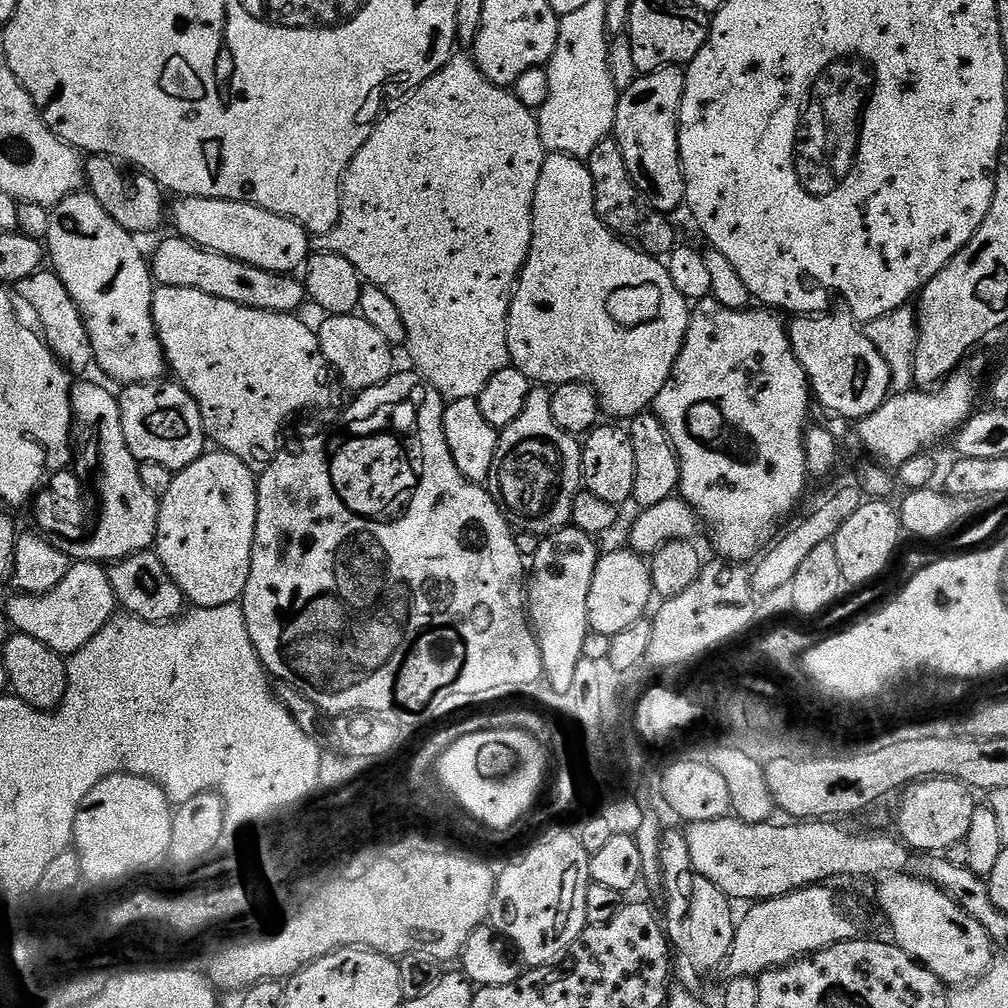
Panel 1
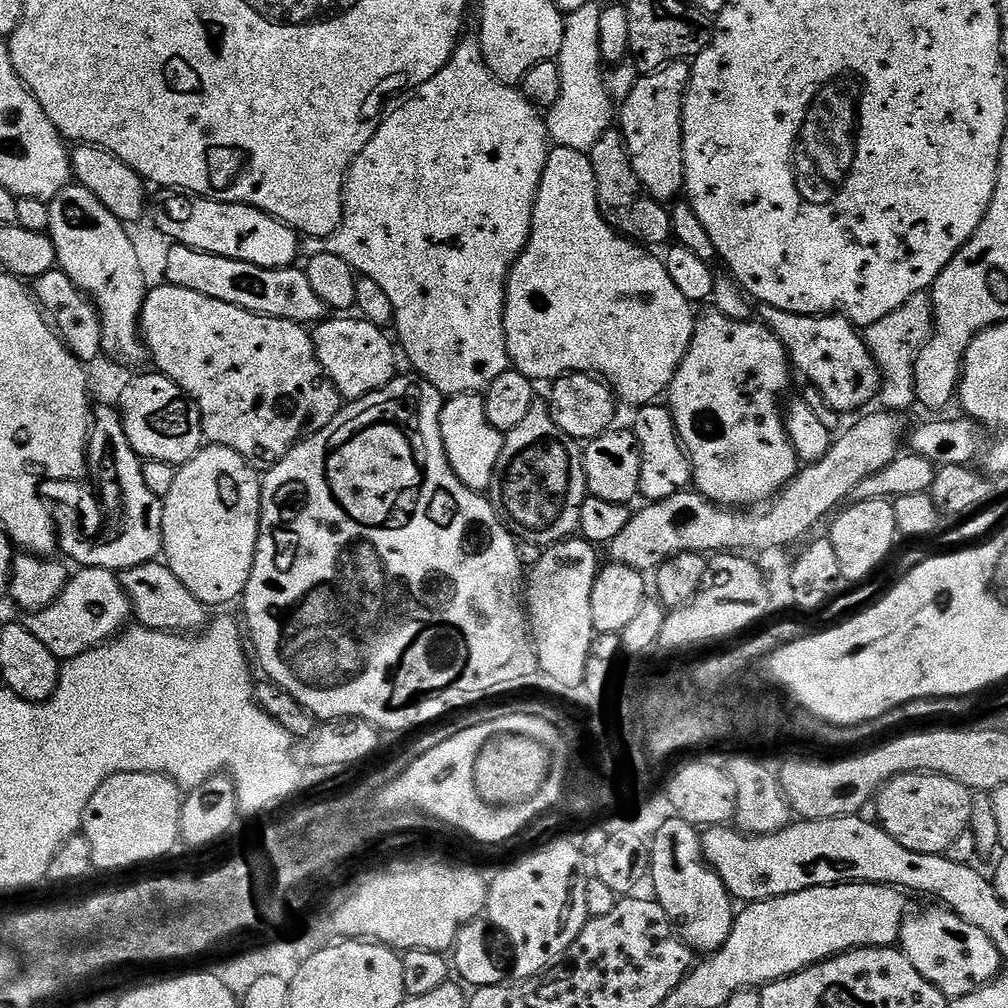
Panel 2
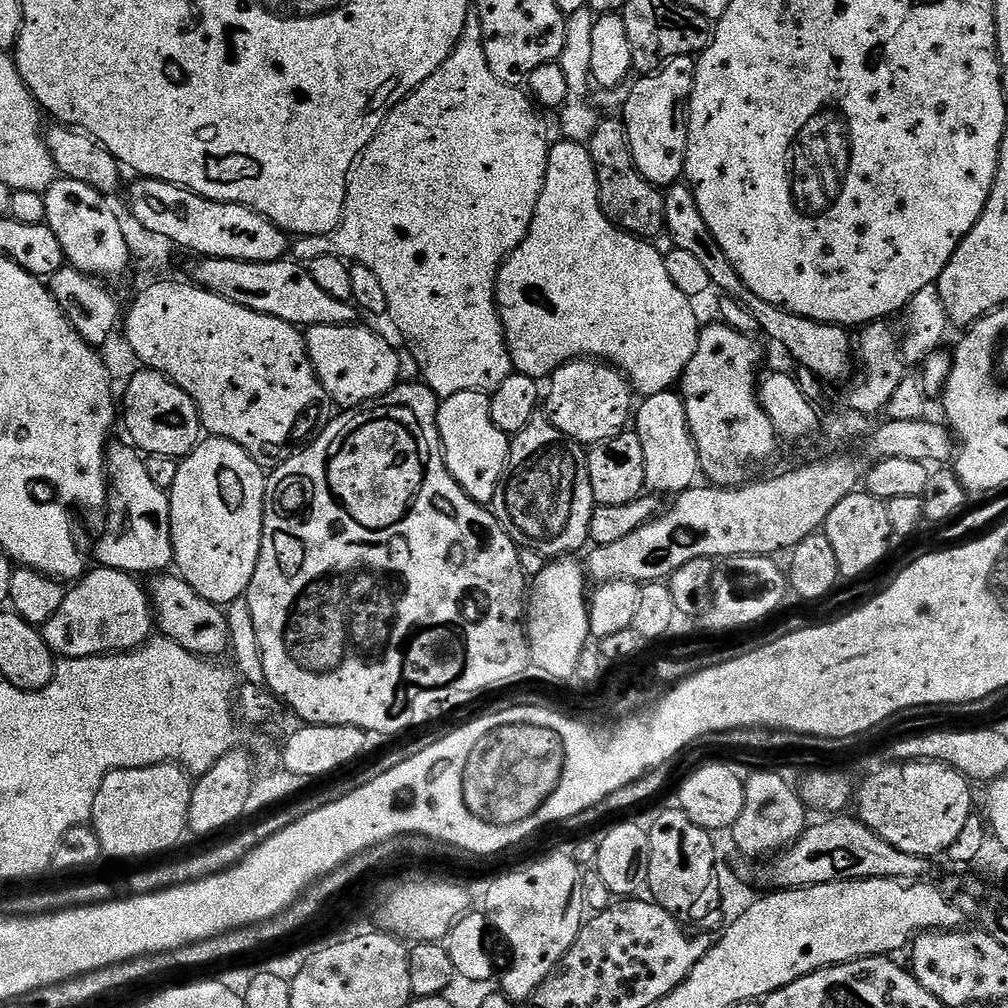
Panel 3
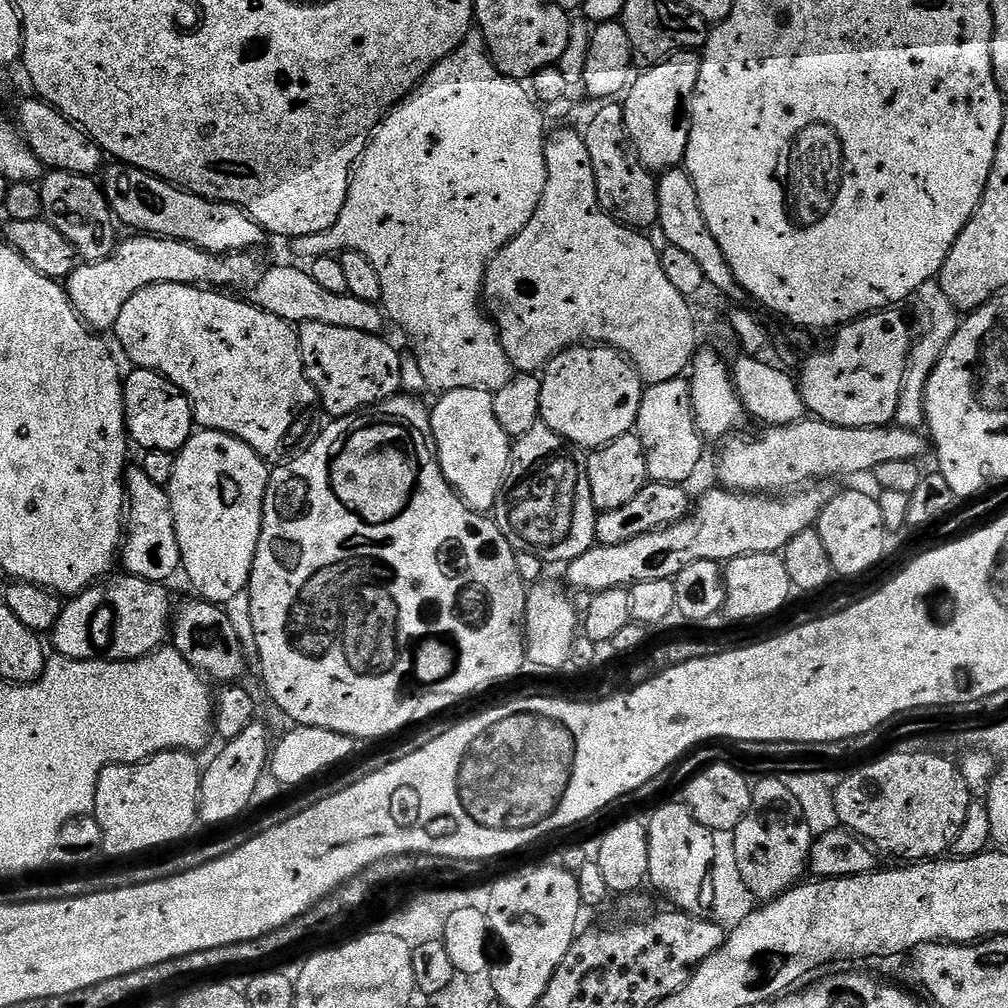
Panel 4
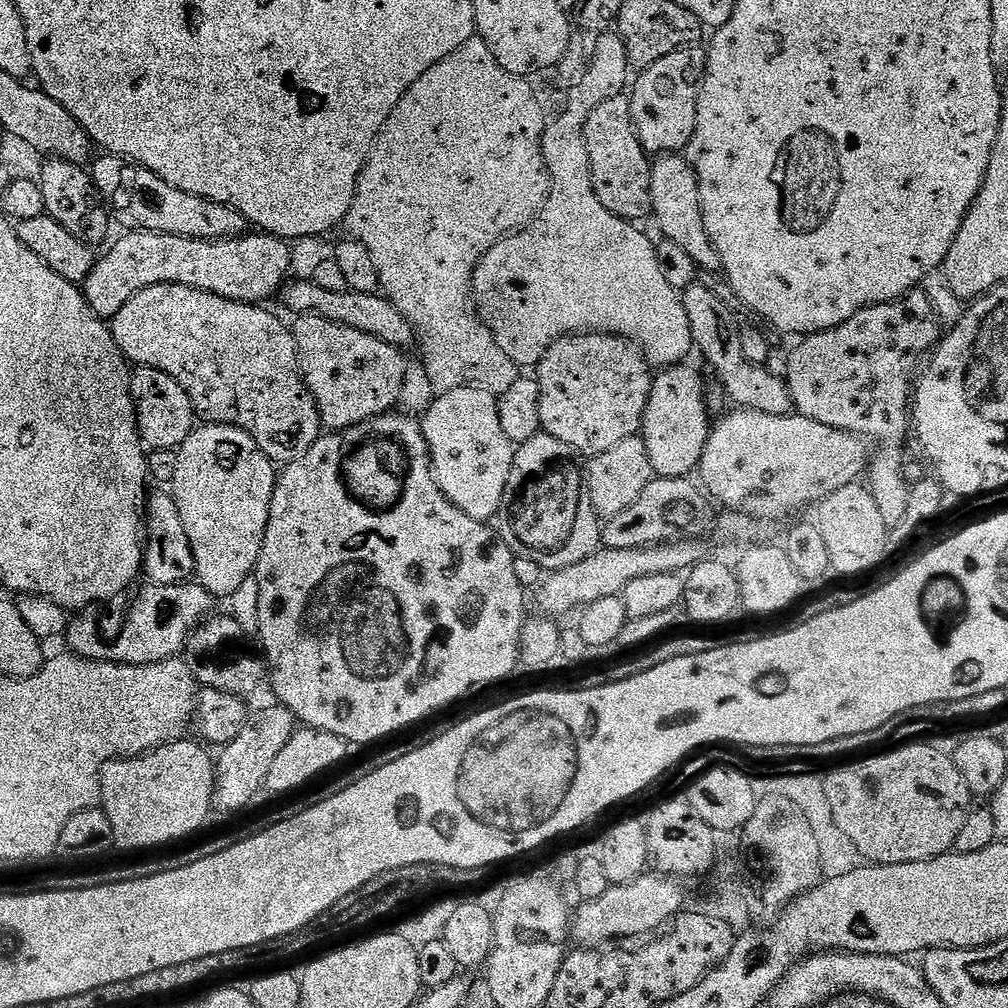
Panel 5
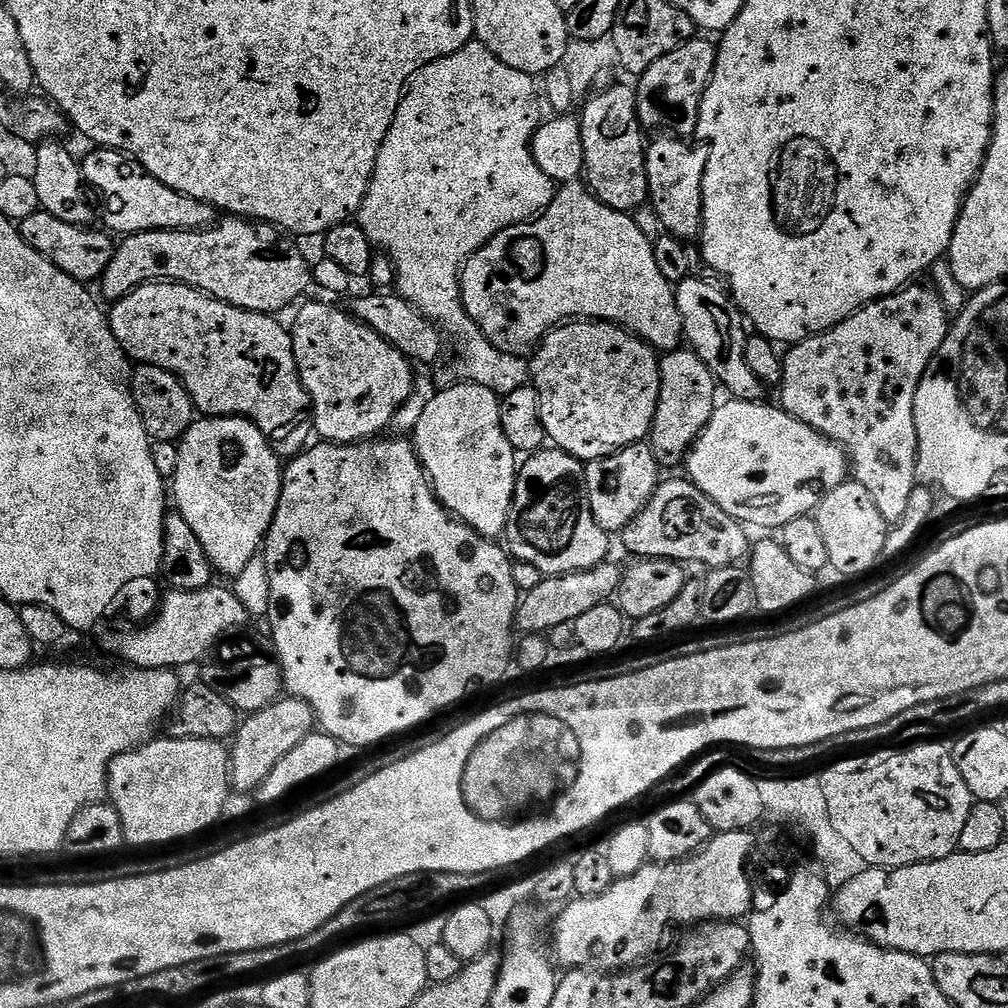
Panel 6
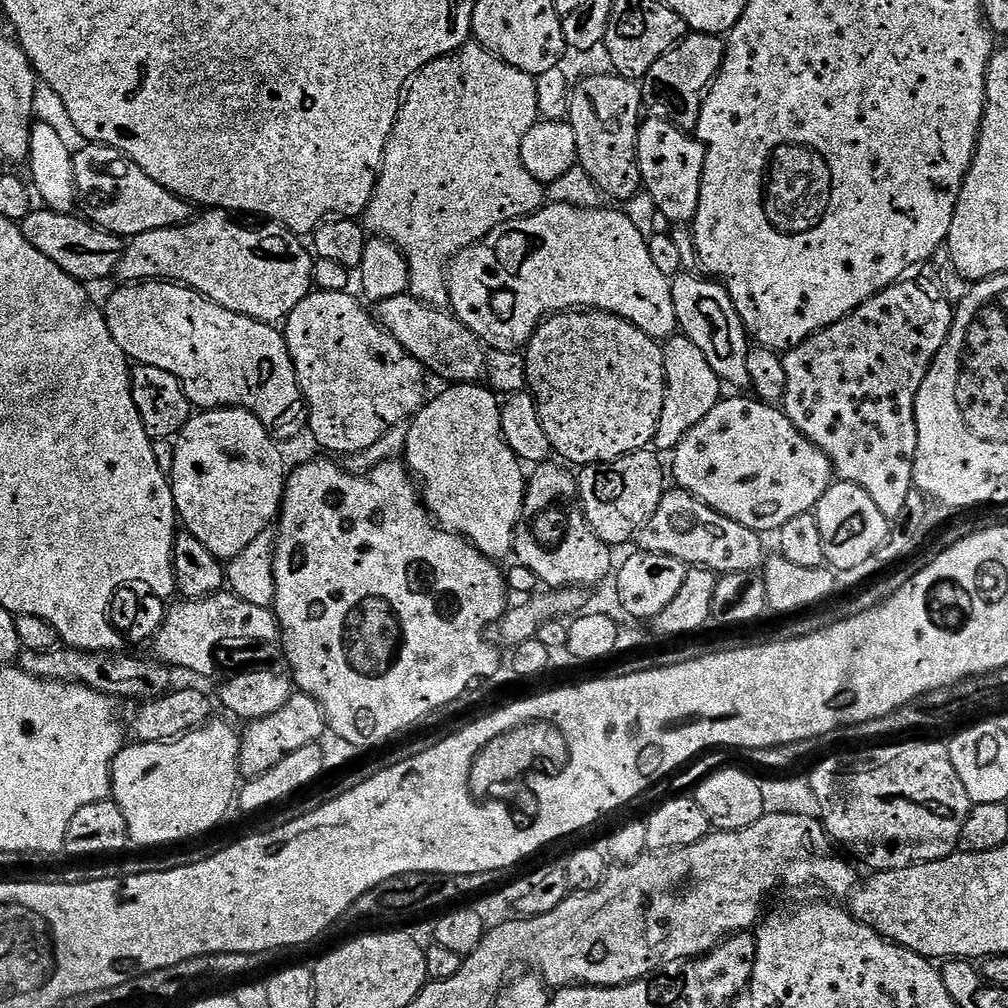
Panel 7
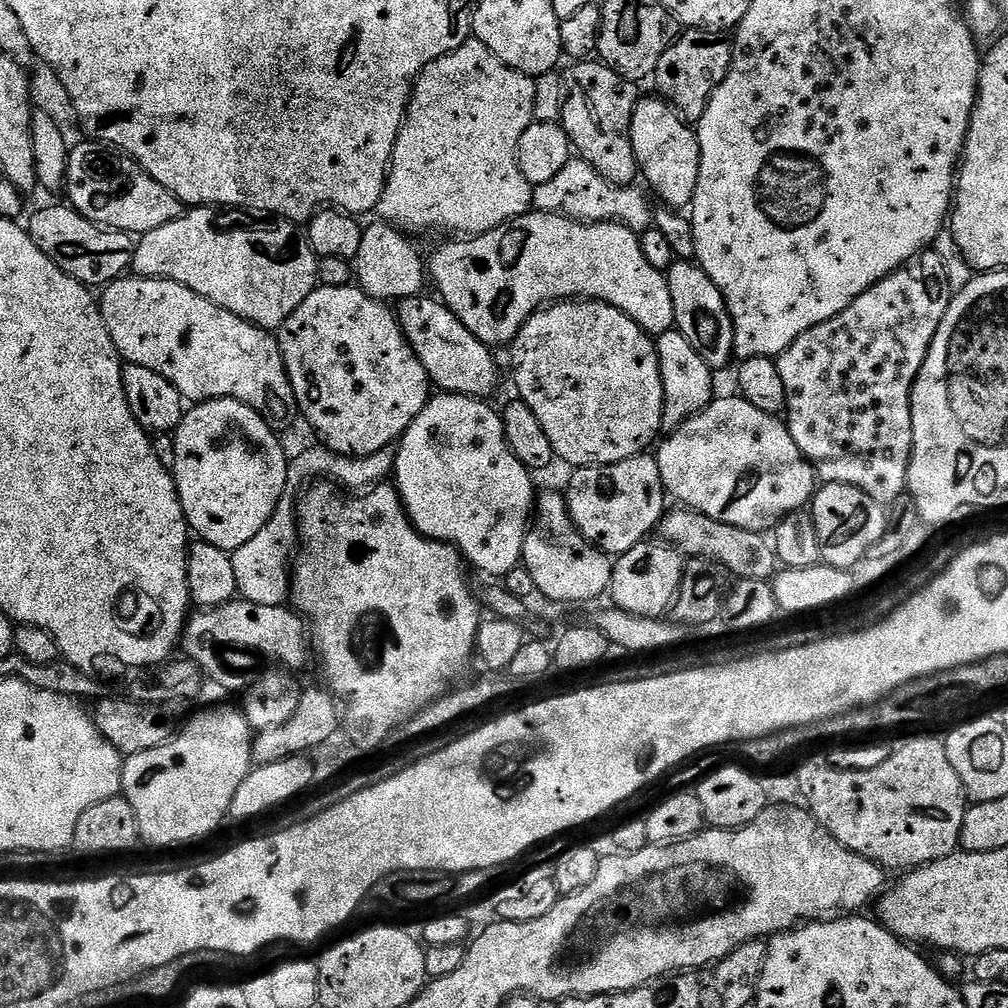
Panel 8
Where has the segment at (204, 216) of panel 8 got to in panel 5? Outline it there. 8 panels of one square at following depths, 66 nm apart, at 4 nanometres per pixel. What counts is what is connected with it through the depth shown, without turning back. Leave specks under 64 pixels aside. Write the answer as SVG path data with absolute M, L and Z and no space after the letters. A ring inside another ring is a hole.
M135 230L123 235L105 256L103 253L97 259L82 285L86 302L102 318L116 316L134 294L159 284L181 284L240 304L260 306L283 289L292 268L291 247L279 236L241 234L222 240L195 240Z

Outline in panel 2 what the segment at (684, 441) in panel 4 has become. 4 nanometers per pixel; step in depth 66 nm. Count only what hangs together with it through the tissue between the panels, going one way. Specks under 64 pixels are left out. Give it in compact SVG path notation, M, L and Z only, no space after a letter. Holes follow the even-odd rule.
M653 402L637 407L636 421L630 424L636 434L642 458L642 474L640 475L640 496L651 502L670 498L674 494L685 491L692 484L692 463L684 451L678 430L674 426L672 412L663 403Z

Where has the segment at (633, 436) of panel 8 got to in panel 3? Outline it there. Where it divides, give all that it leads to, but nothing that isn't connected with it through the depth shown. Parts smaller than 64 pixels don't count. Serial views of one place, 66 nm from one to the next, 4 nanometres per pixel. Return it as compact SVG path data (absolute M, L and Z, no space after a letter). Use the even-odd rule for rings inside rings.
M595 358L571 360L553 372L546 384L546 419L564 436L581 446L591 446L629 427L634 416L634 389L627 376Z

